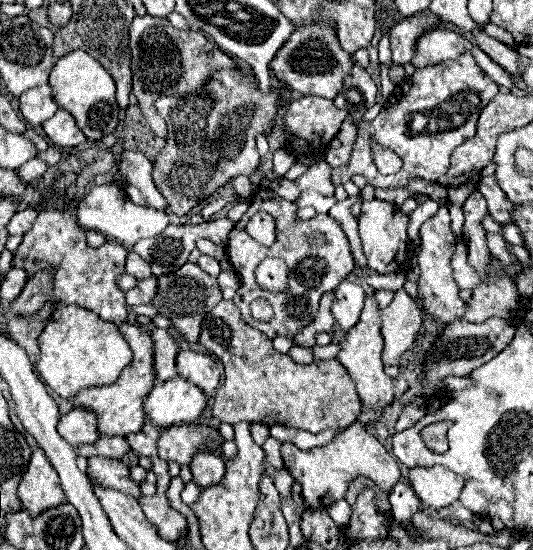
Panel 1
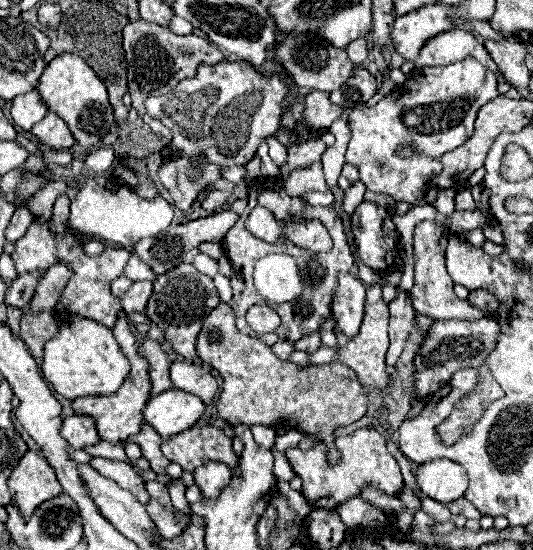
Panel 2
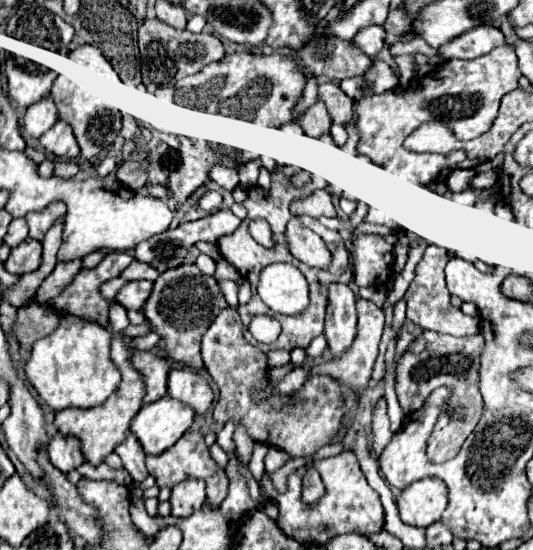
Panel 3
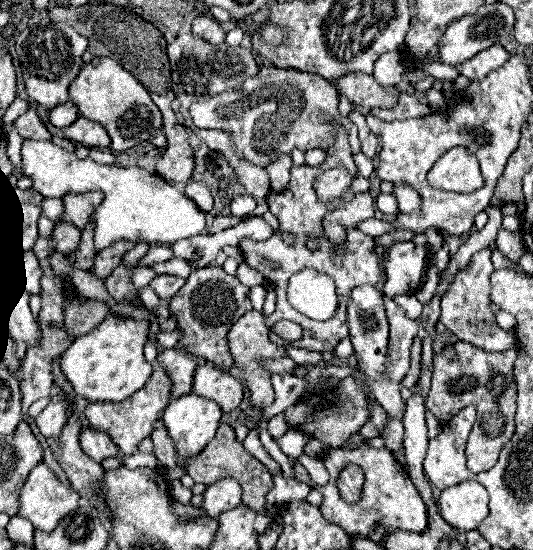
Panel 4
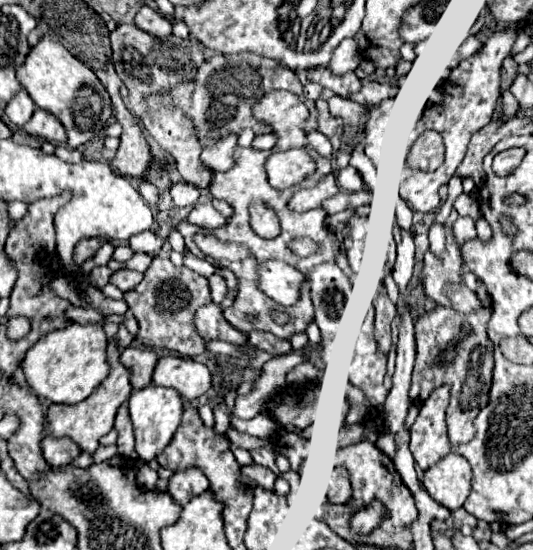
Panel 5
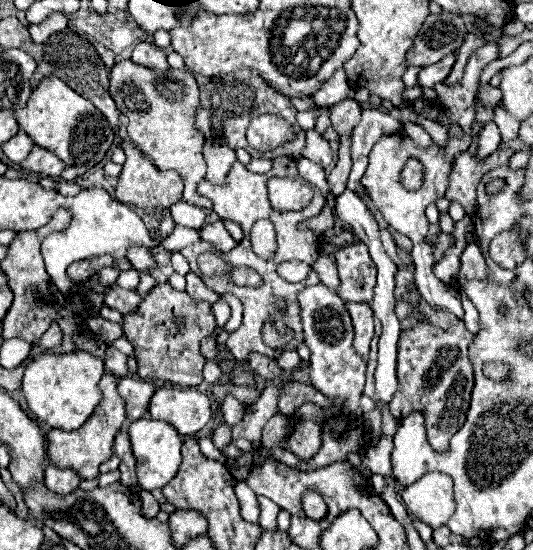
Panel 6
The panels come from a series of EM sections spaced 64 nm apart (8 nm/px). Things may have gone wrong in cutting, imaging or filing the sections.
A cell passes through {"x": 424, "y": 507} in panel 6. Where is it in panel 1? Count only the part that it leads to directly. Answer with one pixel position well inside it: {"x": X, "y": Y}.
{"x": 437, "y": 487}

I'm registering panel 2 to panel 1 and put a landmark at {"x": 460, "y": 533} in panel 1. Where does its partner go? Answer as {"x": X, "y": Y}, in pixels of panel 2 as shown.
{"x": 466, "y": 530}

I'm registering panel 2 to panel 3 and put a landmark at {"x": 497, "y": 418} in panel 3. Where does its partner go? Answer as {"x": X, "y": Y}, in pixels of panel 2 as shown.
{"x": 513, "y": 401}

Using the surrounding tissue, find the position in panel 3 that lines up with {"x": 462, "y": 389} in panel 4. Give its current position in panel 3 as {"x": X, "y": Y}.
{"x": 428, "y": 375}

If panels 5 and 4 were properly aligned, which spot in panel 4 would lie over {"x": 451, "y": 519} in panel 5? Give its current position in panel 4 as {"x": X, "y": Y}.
{"x": 465, "y": 541}

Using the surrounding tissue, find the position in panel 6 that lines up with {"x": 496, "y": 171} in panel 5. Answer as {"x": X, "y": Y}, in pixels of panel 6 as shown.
{"x": 487, "y": 198}

